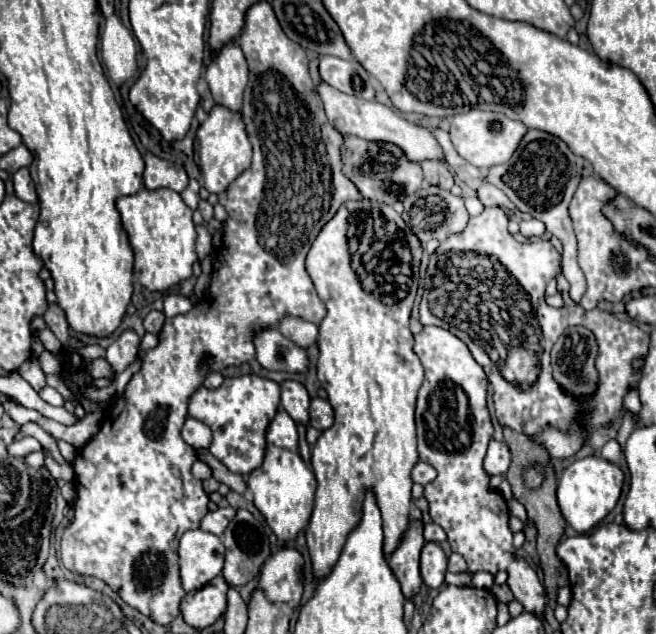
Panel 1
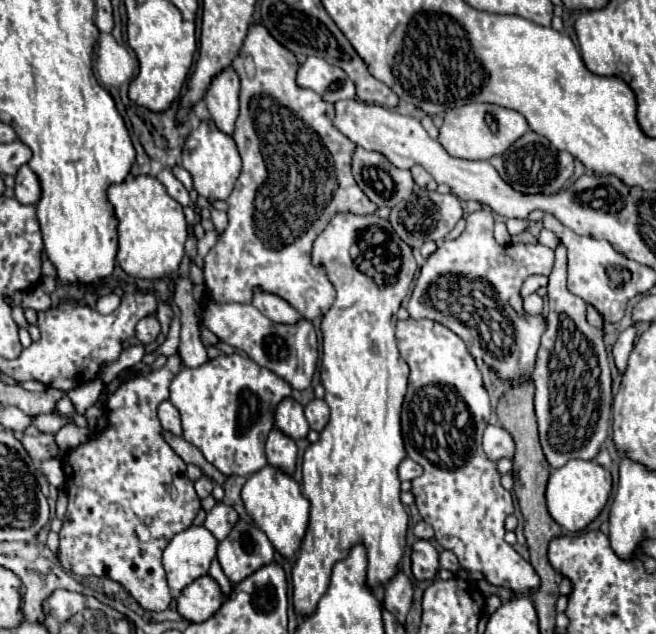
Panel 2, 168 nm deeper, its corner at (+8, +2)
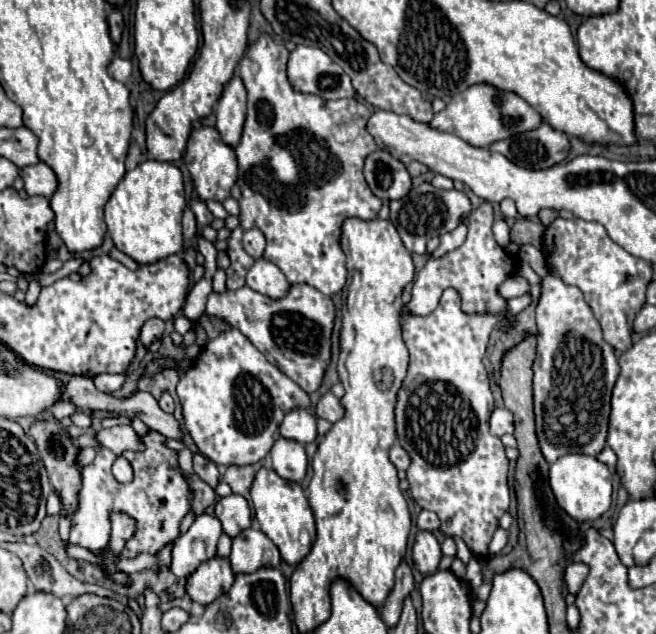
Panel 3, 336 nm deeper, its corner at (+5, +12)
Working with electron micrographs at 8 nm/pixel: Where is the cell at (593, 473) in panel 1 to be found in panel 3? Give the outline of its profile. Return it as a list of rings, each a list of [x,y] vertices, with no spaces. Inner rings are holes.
[[[568,454],[550,466],[550,488],[558,506],[576,522],[588,522],[600,518],[612,500],[612,472],[606,464],[588,454]]]

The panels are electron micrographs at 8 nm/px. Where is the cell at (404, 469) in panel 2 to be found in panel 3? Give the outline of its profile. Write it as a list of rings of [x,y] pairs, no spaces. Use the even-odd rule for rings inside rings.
[[[394,444],[394,446],[390,448],[390,460],[392,460],[392,464],[394,464],[398,470],[406,470],[406,468],[410,466],[410,462],[412,462],[410,454],[408,454],[400,444]]]

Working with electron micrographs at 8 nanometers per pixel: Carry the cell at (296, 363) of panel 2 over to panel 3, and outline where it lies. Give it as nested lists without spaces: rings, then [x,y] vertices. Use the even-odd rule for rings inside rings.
[[[298,284],[298,286],[292,286],[288,296],[280,300],[272,300],[268,296],[252,292],[248,286],[240,290],[226,290],[222,294],[212,292],[206,302],[206,314],[230,324],[232,328],[238,328],[268,358],[270,364],[280,368],[288,378],[300,384],[300,388],[304,388],[306,392],[314,392],[320,386],[324,370],[330,362],[330,334],[334,326],[334,304],[328,296],[320,294],[316,288]]]

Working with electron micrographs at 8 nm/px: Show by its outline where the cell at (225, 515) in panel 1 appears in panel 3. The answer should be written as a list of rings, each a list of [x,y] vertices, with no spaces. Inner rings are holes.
[[[230,494],[226,498],[220,498],[216,502],[216,506],[214,506],[214,514],[216,514],[216,518],[222,524],[222,530],[230,538],[238,536],[252,522],[248,502],[242,496],[238,496],[238,494]]]

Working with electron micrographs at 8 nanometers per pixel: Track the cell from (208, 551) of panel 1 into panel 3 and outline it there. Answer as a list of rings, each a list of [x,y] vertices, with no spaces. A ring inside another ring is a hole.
[[[200,514],[194,524],[176,538],[170,570],[176,576],[190,576],[202,562],[216,556],[216,544],[220,534],[220,520],[210,514]]]

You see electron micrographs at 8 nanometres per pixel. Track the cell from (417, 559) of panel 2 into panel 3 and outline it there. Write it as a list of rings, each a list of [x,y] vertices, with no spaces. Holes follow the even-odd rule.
[[[420,530],[414,542],[414,564],[420,570],[420,574],[426,576],[436,572],[440,558],[442,558],[442,552],[440,552],[440,542],[436,540],[436,536],[432,532]]]

